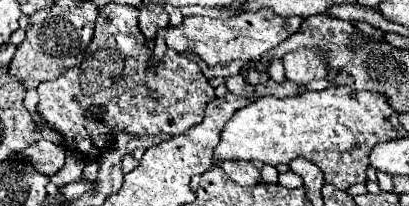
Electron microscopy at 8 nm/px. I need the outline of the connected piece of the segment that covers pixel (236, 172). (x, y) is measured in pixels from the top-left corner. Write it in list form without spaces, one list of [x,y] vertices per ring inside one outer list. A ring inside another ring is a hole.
[[[224,161],[219,166],[232,181],[242,186],[254,186],[262,182],[260,170],[246,161]]]

